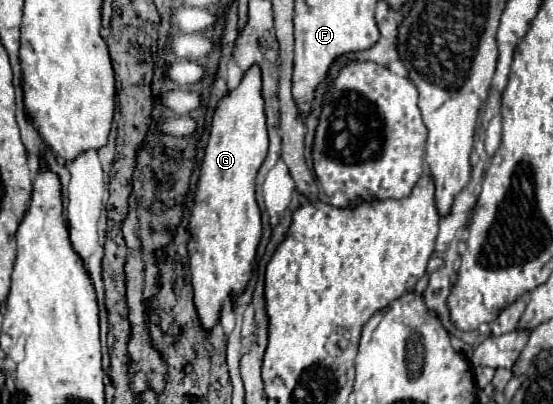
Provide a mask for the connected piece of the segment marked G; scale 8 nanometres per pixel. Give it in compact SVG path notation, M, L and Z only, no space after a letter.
M251 65L241 83L223 95L211 121L211 133L201 163L195 203L189 219L189 263L195 305L205 329L211 329L223 301L243 293L261 239L261 211L255 201L255 177L267 155L267 119L261 95L261 69Z

